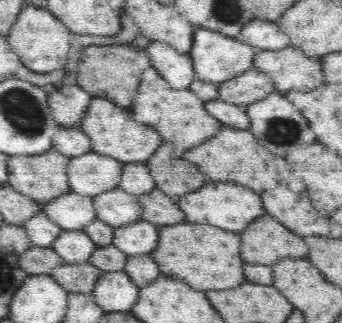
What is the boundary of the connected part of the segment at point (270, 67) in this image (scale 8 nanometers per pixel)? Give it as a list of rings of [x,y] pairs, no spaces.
[[[288,46],[280,50],[256,50],[253,60],[255,69],[272,76],[275,88],[292,90],[314,90],[324,84],[322,61],[319,57],[309,57],[300,48]]]

